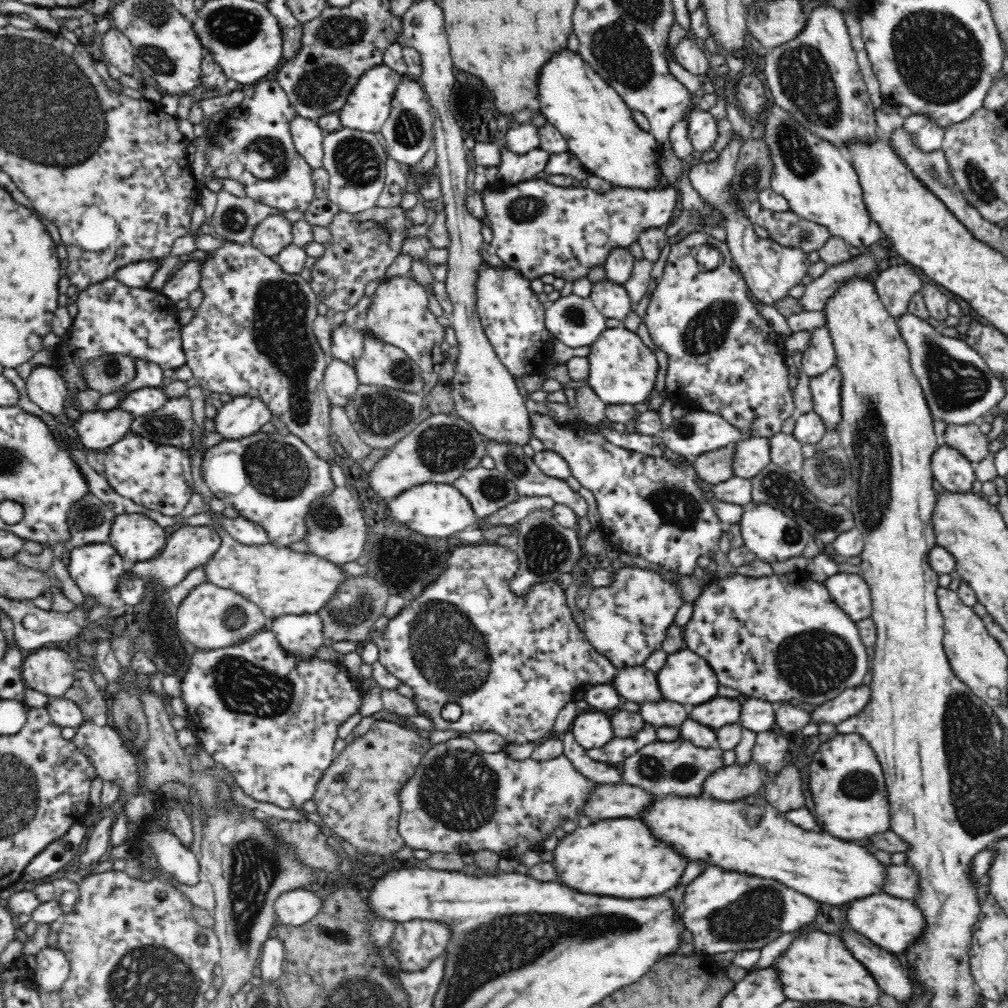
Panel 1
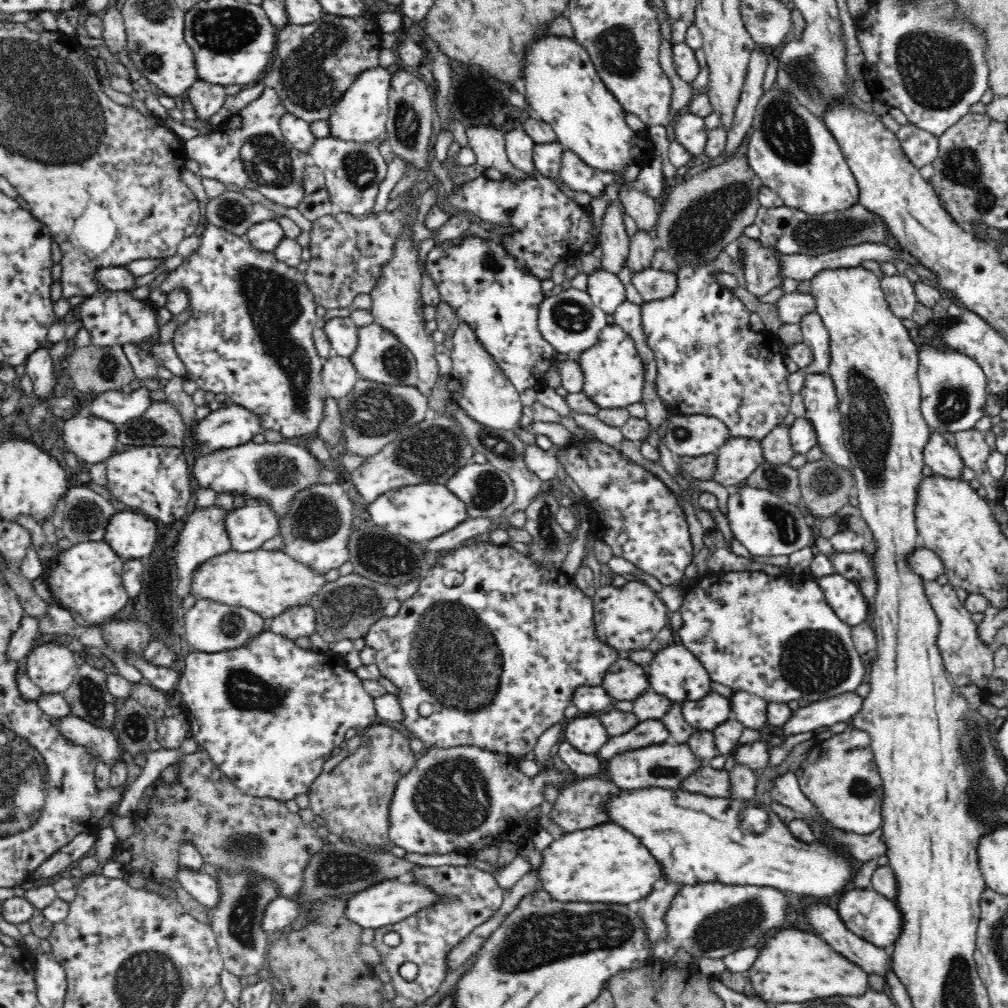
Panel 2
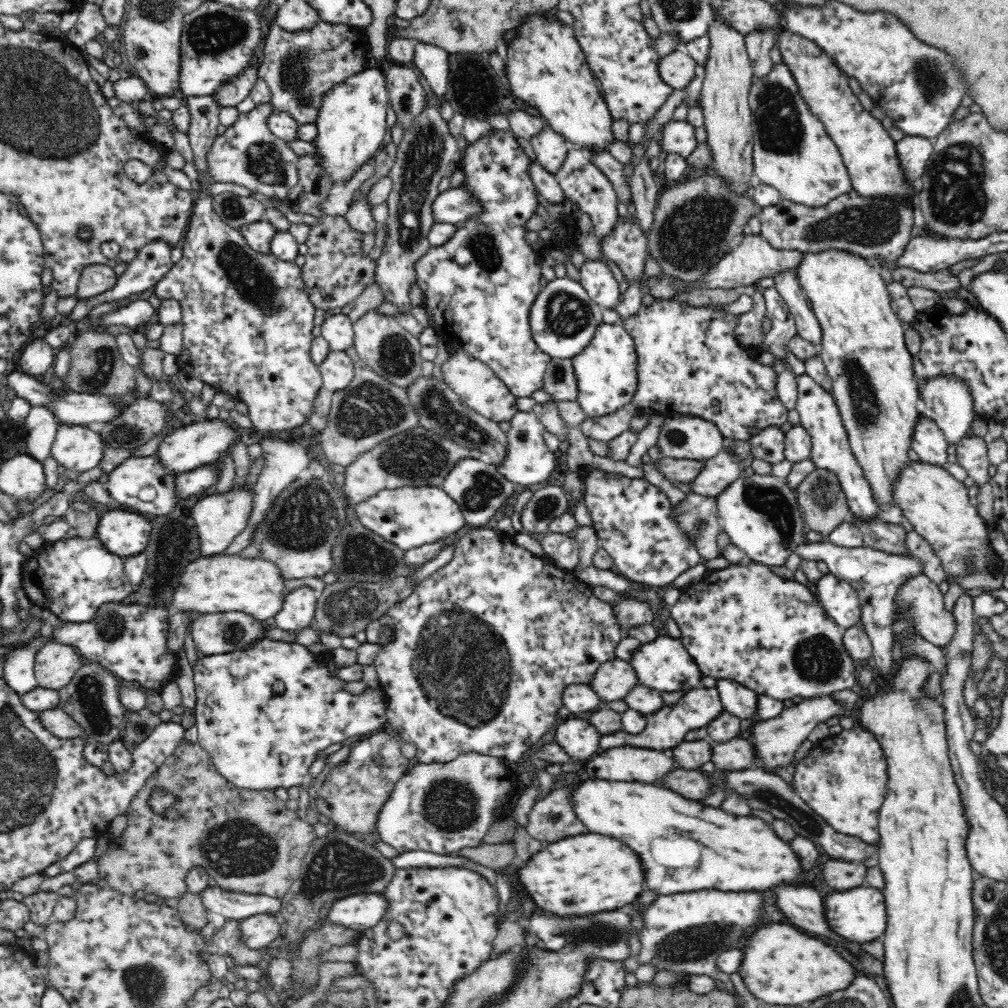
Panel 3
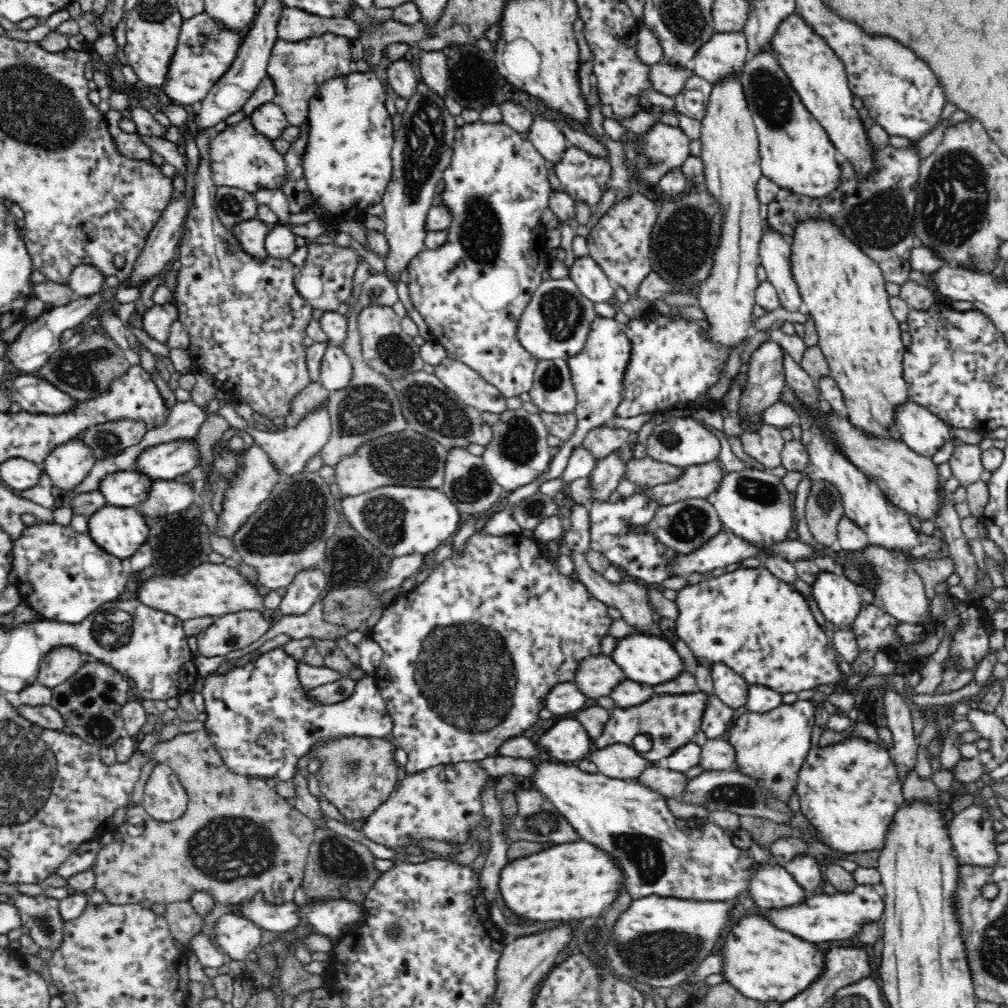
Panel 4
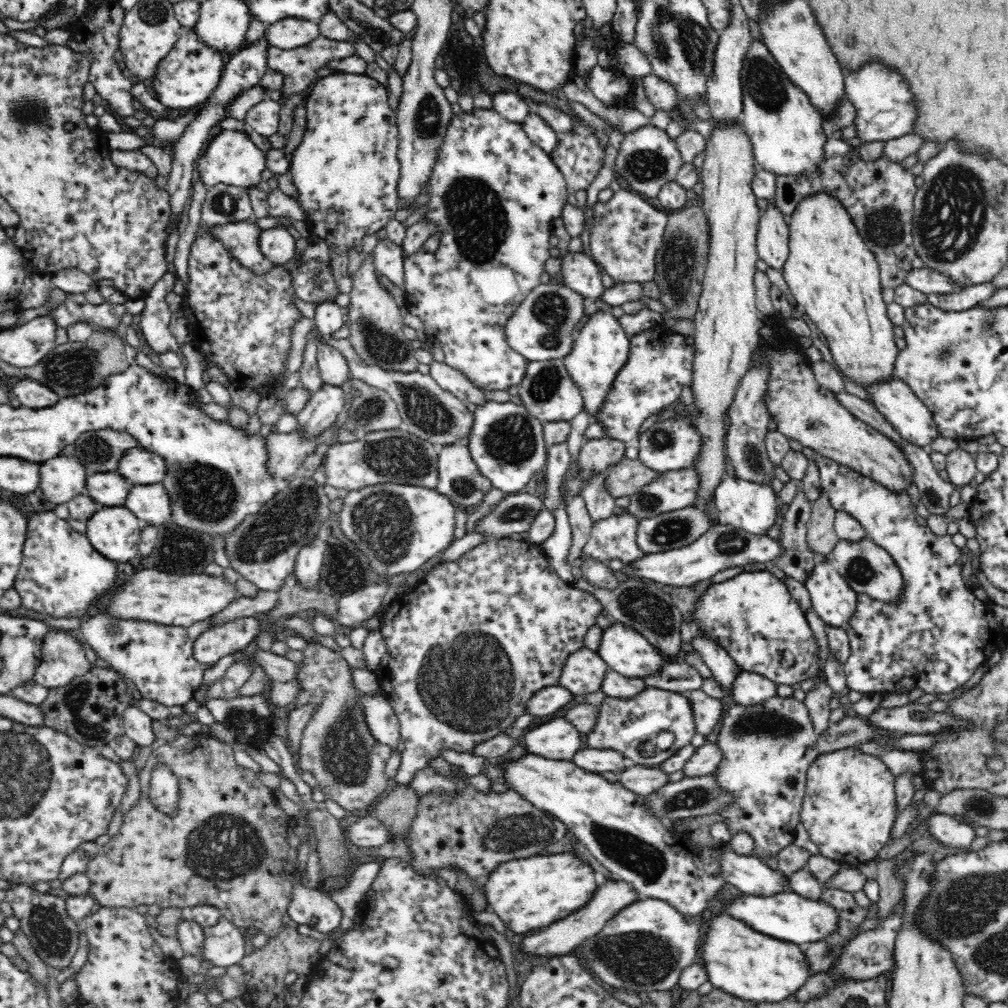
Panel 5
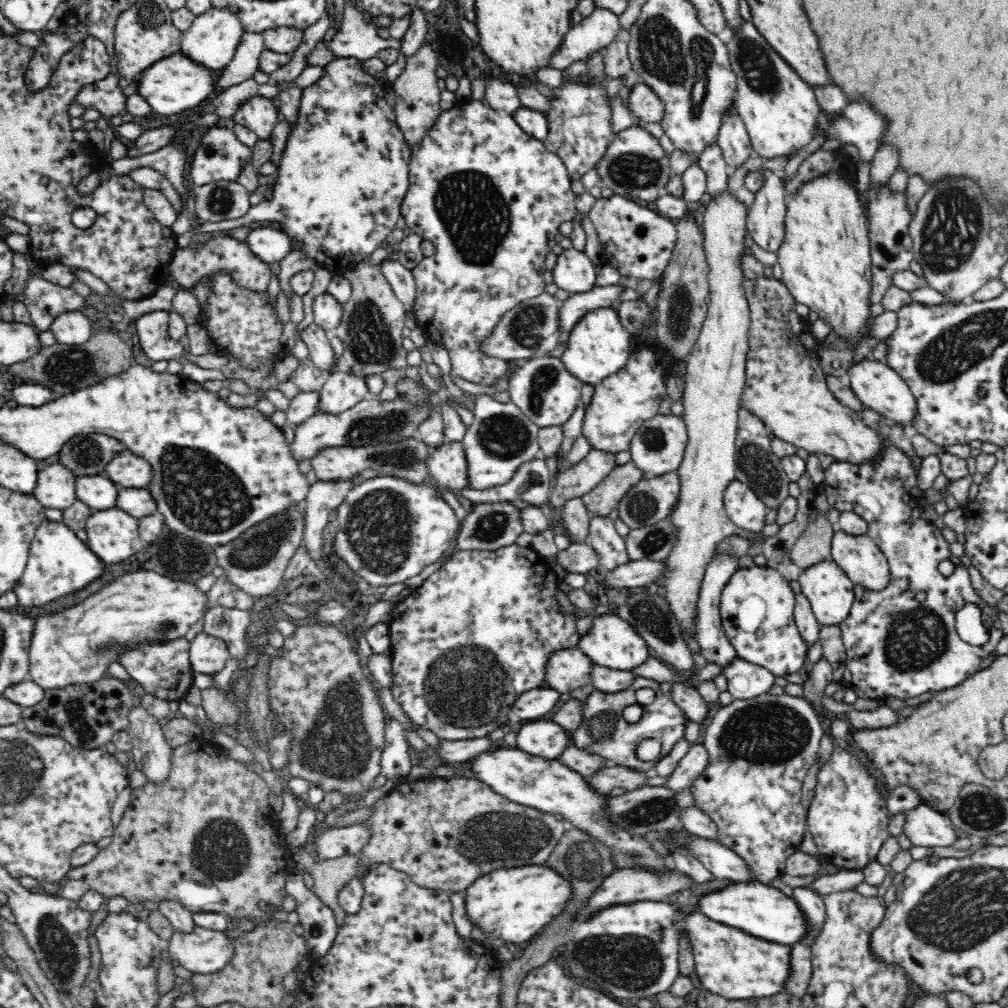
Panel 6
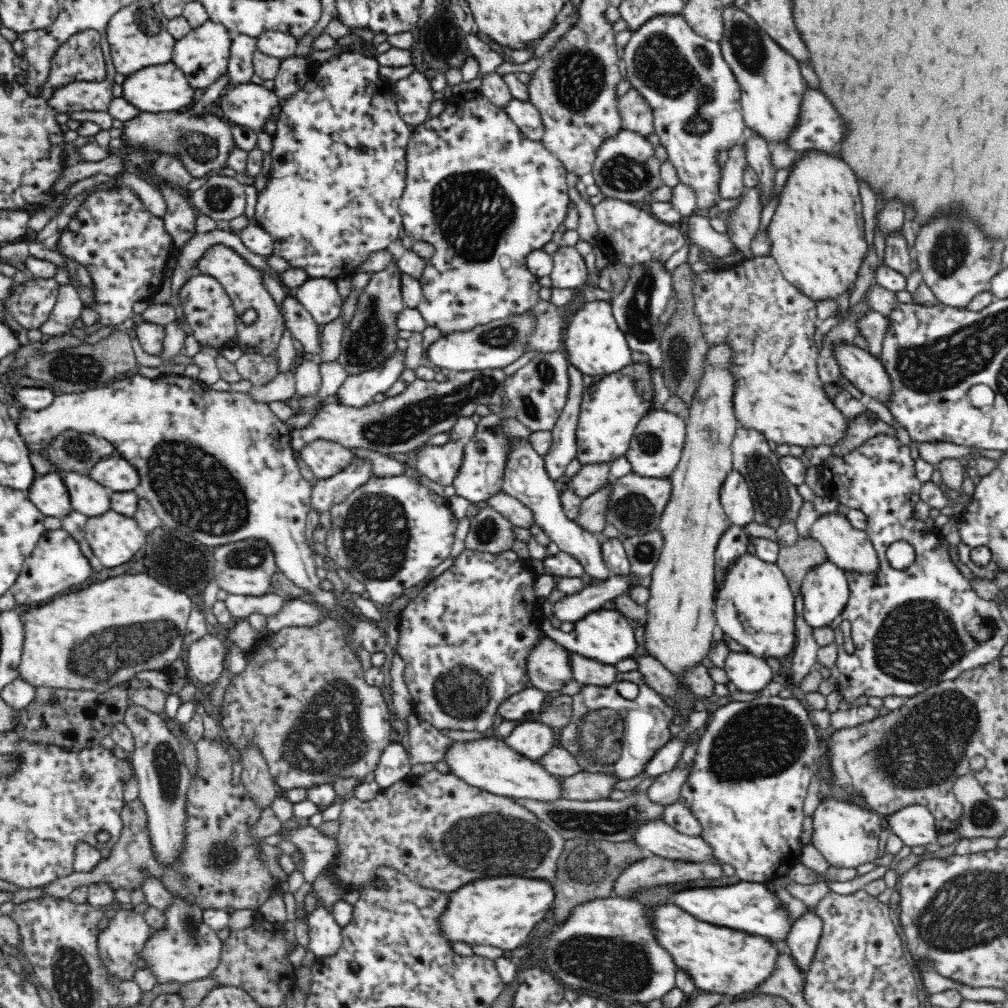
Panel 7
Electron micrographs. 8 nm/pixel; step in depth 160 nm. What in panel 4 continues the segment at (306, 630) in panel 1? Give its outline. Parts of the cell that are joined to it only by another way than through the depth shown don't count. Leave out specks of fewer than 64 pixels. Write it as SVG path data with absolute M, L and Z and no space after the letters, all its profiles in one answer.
M321 568L305 571L287 587L286 596L278 606L284 616L303 616L326 593L326 576Z

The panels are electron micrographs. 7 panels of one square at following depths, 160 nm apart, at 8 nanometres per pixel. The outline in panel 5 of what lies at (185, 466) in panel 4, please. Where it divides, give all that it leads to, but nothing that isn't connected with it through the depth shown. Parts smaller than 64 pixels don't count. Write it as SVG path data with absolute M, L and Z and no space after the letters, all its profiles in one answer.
M131 448L120 458L116 472L134 485L162 483L168 472L168 461L144 448Z

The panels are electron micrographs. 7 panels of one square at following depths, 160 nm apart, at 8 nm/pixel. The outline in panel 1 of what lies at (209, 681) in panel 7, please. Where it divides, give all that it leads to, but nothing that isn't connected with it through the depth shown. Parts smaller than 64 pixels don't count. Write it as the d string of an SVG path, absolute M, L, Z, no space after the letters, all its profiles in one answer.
M210 580L198 584L180 602L176 612L176 626L192 646L198 650L211 650L234 646L244 638L268 628L268 619L263 611L248 598L235 592L232 588L220 587Z

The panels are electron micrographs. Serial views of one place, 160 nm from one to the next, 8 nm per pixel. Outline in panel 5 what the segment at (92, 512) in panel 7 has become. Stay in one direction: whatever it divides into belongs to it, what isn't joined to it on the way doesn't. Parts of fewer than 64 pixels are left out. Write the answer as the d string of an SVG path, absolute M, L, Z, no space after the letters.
M115 471L87 476L86 493L106 507L124 507L133 483Z

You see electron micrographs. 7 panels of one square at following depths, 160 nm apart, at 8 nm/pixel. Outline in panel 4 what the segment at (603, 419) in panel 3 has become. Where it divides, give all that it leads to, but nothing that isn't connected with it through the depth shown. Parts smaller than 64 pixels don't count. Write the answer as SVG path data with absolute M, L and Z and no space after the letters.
M604 423L588 430L582 443L590 449L590 453L594 453L594 456L599 459L619 450L626 444L628 436L630 436L630 431L626 428L612 428Z

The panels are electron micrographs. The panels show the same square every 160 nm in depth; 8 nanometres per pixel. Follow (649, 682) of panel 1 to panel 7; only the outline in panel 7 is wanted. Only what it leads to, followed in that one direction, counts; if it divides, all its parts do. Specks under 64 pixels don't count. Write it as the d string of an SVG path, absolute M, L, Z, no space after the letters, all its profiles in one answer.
M550 638L540 644L528 656L530 686L544 692L562 690L566 684L575 682L571 652Z

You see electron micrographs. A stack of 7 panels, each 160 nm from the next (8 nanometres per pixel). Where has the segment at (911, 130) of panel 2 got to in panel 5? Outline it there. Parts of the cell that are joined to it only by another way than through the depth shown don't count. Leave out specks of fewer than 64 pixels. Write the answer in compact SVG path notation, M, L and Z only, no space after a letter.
M837 137L829 138L827 140L826 146L824 146L824 155L826 155L826 160L824 160L822 170L820 170L820 172L816 172L816 175L812 176L812 178L794 179L794 178L789 178L788 176L778 176L776 178L777 192L775 193L775 196L772 199L775 209L779 212L779 214L782 217L785 218L785 220L788 220L791 218L792 214L796 212L796 208L798 208L798 205L800 205L805 199L808 199L809 197L814 197L815 195L820 195L822 193L824 195L828 195L828 197L838 201L844 207L844 210L850 215L850 218L852 219L852 224L856 226L856 230L858 231L860 238L864 241L864 244L866 244L867 247L870 249L870 252L874 253L874 256L876 257L876 260L878 261L880 267L882 288L895 289L897 286L906 283L906 280L910 272L912 272L913 270L913 268L911 267L912 260L914 257L916 257L916 252L913 245L913 227L914 227L913 201L917 192L919 180L917 178L914 178L914 174L912 174L912 172L908 172L908 167L904 167L902 162L892 160L884 154L882 154L879 158L876 158L876 160L864 160L864 158L860 157L860 154L857 152L857 150L853 149L849 150L848 147L844 146L842 141Z

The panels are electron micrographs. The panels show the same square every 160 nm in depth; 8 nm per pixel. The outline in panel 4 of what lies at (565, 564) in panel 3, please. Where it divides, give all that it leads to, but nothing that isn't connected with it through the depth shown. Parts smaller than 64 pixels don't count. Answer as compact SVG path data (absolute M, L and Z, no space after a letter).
M568 550L568 556L574 564L574 572L584 579L587 590L597 599L603 601L608 607L614 607L622 614L626 624L638 630L647 630L651 633L652 626L662 622L661 616L652 613L646 592L649 586L637 582L608 582L589 566L584 554Z

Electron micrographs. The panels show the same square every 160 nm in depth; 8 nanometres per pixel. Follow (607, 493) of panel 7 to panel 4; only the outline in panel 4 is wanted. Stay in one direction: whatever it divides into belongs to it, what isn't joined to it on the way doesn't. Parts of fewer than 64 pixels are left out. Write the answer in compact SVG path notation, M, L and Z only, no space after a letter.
M652 457L631 459L623 477L634 482L635 486L656 486L657 484L668 484L678 480L684 474L684 467L674 464L660 462Z

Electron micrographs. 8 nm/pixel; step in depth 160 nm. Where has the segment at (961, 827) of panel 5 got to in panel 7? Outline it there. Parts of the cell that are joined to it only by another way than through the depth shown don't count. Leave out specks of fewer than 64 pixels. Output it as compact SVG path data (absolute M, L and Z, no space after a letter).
M921 804L904 806L901 810L890 813L885 819L888 820L892 832L910 847L935 843L940 834L935 817Z

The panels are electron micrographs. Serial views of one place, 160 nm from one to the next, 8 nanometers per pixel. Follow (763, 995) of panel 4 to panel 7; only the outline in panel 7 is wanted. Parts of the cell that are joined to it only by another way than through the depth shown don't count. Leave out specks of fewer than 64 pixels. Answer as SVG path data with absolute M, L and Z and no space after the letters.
M674 904L660 908L652 906L650 912L652 910L656 918L654 932L660 944L672 953L677 967L692 975L697 989L727 996L747 996L774 974L780 950L770 940L733 928L706 924Z

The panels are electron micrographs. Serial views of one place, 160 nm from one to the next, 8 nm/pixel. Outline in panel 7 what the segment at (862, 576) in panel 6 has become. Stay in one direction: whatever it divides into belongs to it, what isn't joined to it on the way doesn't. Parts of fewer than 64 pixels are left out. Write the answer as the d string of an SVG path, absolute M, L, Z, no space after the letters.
M839 512L819 514L808 534L824 546L828 561L836 564L847 574L875 575L879 573L881 561L869 538L869 534L852 528L843 514Z

